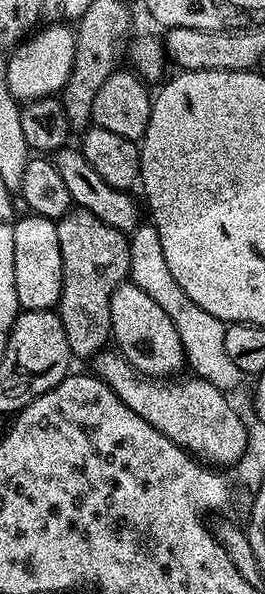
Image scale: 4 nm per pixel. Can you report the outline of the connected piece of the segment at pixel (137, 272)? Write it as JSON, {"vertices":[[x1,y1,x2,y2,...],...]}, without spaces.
{"vertices":[[152,223,138,224,129,237,129,275,128,280,139,291,151,295,163,311,167,311,167,319,175,323,175,331,179,335,179,343,183,343,185,360,188,368,196,376,202,377,204,381,210,381,216,389,230,391,243,381,243,375,235,363,227,356,227,350,223,347,223,335,225,334,226,322,215,319,215,315,207,315,183,287,171,275,167,267,167,258,163,255,163,243,159,243,157,229]]}

